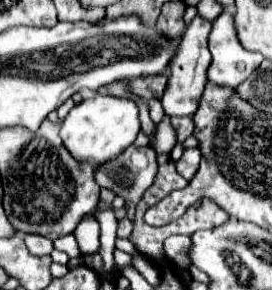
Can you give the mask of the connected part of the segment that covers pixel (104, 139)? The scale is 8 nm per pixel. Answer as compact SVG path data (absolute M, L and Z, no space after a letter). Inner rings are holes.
M96 95L94 99L84 99L82 103L72 107L72 111L66 115L62 123L60 137L64 141L64 147L72 153L72 157L78 163L104 165L116 159L126 147L130 147L138 131L138 107L132 101L112 95Z

